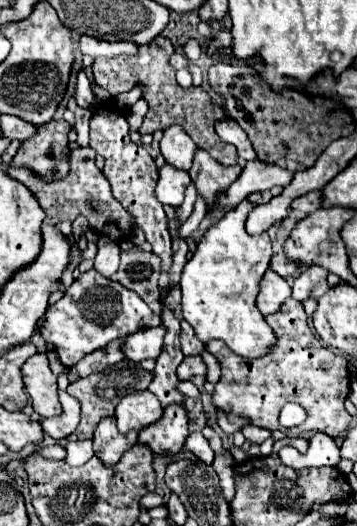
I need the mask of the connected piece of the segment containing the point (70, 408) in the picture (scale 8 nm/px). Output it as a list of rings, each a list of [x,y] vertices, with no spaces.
[[[60,391],[60,403],[64,407],[64,415],[42,419],[44,433],[56,441],[72,435],[76,431],[78,421],[80,421],[80,403],[72,395],[68,395],[66,391]]]

